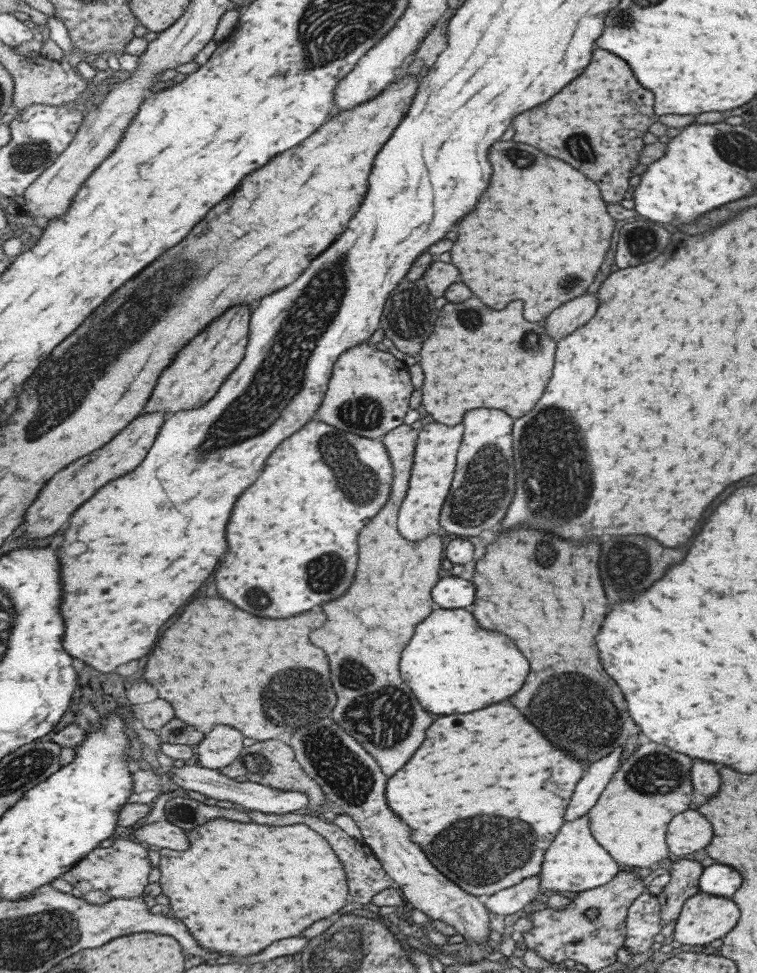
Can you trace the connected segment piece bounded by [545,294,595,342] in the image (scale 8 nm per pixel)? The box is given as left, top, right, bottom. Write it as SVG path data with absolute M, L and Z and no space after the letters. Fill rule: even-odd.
M583 294L577 296L559 308L555 308L547 318L545 318L545 332L551 340L561 340L565 334L571 334L573 328L579 324L585 324L595 310L595 296L593 294Z

